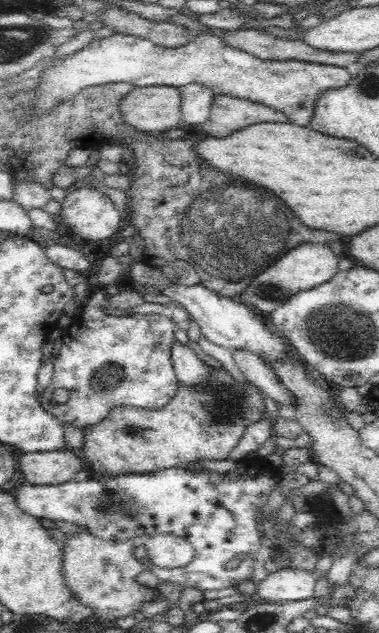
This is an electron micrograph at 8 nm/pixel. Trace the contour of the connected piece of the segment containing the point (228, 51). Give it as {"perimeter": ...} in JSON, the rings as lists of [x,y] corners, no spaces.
{"perimeter":[[[116,32],[108,37],[93,39],[87,46],[65,57],[58,58],[55,54],[49,55],[43,62],[45,69],[43,69],[42,76],[37,77],[38,86],[35,87],[35,97],[31,99],[25,113],[21,113],[25,120],[32,120],[41,114],[56,110],[57,106],[68,102],[86,87],[125,82],[132,83],[134,87],[173,86],[180,88],[187,84],[201,84],[210,87],[217,96],[230,95],[234,98],[263,103],[290,117],[289,121],[295,125],[309,125],[309,119],[313,117],[315,100],[321,91],[331,89],[331,87],[341,87],[349,83],[351,79],[351,75],[344,67],[336,65],[307,63],[296,59],[285,59],[285,61],[259,59],[238,47],[231,47],[223,41],[221,36],[210,33],[199,34],[189,43],[179,47],[163,47],[153,43],[150,39]]]}

